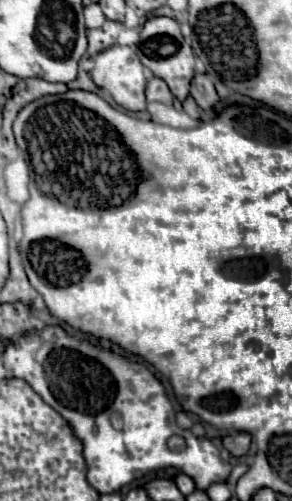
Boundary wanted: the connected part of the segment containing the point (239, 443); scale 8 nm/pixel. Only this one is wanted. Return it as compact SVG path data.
M230 434L224 436L222 440L224 448L232 454L232 456L244 456L250 448L250 434Z

